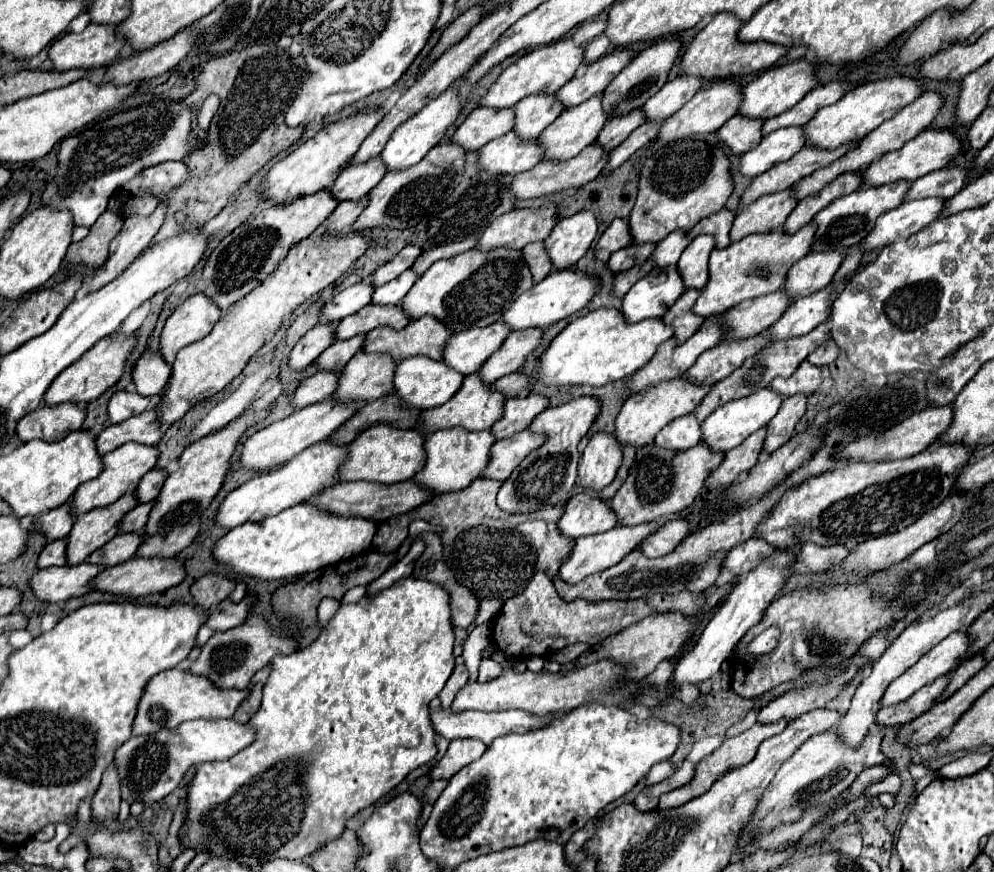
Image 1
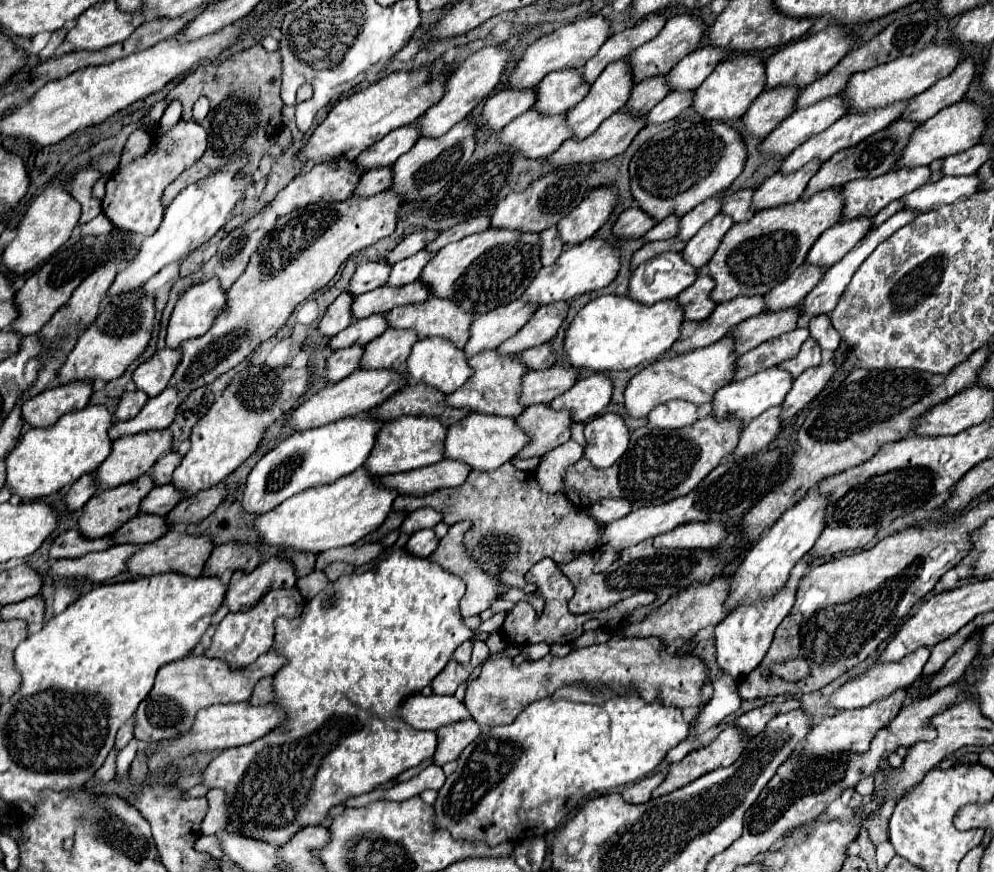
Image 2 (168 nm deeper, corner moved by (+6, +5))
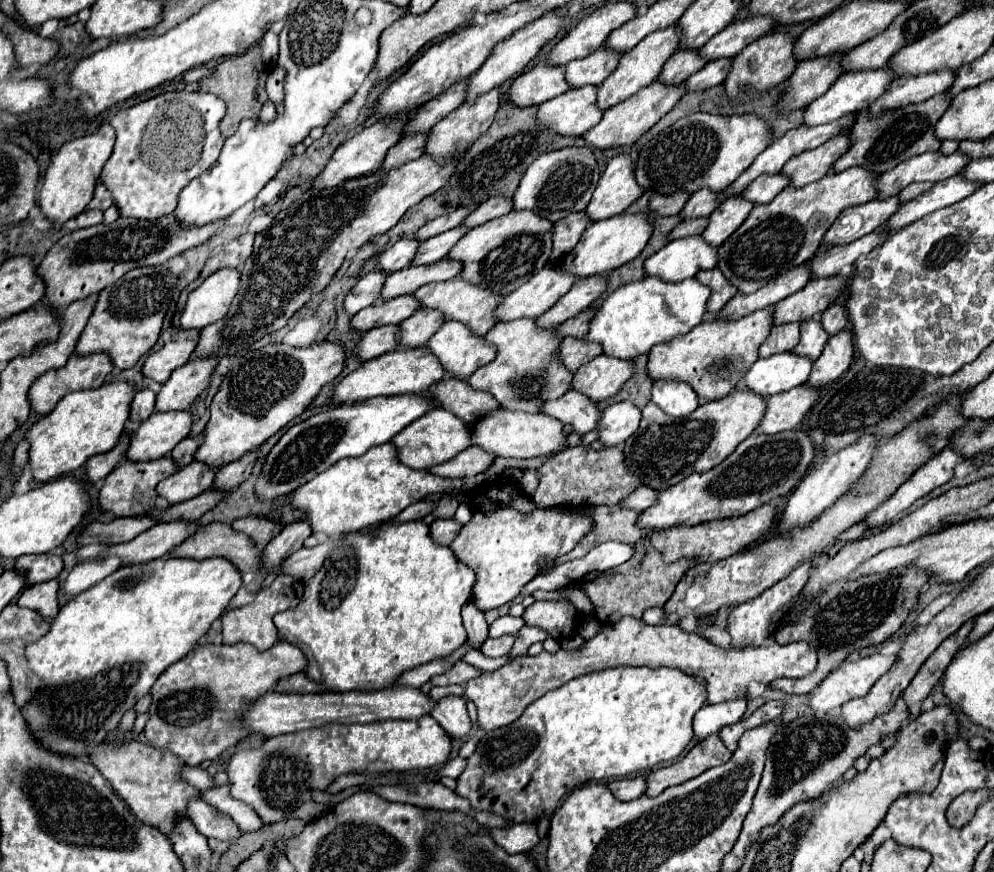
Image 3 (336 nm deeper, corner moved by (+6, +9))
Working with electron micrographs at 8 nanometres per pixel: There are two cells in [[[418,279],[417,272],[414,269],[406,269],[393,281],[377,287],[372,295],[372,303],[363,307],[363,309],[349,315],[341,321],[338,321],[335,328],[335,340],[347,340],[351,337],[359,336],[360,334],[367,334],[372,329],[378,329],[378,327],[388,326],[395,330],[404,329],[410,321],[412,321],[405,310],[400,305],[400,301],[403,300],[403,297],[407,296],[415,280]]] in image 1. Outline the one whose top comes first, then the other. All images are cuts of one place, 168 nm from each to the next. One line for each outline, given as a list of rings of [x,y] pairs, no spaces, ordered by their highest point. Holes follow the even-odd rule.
[[[406,269],[397,279],[377,287],[372,295],[372,303],[377,305],[400,304],[417,279],[418,275],[414,269]]]
[[[369,303],[363,309],[338,321],[335,328],[335,340],[347,340],[351,337],[367,334],[372,329],[388,326],[395,330],[404,329],[412,321],[400,304],[377,305]]]

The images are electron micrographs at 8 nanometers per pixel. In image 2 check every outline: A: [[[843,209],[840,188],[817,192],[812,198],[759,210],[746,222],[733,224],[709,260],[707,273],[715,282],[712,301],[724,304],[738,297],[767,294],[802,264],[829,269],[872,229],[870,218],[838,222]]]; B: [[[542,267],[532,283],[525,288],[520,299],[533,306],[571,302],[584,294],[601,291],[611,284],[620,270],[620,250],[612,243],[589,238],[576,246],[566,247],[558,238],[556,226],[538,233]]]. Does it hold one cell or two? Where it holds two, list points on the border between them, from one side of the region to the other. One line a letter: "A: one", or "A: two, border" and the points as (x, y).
A: two, border (838, 222), (833, 223), (812, 244), (806, 253), (804, 263)
B: two, border (566, 248), (551, 265), (542, 267)

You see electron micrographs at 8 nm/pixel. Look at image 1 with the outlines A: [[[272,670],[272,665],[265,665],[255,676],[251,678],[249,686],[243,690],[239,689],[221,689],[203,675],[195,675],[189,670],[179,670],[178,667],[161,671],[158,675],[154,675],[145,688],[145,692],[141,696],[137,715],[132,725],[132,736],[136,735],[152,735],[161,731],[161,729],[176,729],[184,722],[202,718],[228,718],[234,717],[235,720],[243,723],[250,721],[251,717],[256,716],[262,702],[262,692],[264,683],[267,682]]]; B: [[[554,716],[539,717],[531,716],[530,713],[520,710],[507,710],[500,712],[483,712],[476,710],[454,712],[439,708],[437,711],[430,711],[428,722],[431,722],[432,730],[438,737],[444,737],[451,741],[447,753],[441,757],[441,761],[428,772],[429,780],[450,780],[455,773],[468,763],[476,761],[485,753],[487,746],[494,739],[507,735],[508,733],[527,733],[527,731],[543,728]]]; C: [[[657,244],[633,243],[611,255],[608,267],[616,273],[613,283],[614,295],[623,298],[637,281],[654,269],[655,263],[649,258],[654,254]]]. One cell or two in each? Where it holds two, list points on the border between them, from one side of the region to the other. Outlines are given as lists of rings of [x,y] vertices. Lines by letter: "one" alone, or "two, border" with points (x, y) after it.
A: two, border (263, 683), (259, 681), (251, 689), (238, 705), (233, 714), (234, 716)
B: two, border (450, 740), (452, 738), (473, 737), (482, 740), (487, 745)
C: two, border (648, 259), (632, 266), (616, 274)

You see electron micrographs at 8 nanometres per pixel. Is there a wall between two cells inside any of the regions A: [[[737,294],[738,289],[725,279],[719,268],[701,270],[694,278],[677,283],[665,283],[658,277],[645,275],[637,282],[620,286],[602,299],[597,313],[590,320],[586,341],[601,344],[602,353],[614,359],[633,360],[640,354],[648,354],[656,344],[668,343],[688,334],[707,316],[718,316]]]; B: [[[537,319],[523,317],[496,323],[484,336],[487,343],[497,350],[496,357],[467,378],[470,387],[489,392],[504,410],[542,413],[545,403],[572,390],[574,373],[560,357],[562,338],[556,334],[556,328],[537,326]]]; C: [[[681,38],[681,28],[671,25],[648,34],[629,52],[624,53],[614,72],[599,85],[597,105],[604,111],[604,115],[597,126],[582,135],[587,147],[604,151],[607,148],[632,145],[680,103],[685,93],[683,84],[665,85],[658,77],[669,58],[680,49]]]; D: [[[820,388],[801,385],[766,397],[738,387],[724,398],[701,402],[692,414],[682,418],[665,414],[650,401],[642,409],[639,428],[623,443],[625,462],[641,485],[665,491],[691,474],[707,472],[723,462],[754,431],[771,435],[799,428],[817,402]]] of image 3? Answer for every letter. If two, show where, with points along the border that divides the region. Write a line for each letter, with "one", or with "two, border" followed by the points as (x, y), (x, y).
A: two, border (694, 278), (704, 283), (711, 290), (706, 305), (707, 315)
B: one
C: two, border (657, 79), (623, 101), (618, 101), (603, 110)
D: two, border (768, 397), (764, 414), (755, 428), (756, 430)

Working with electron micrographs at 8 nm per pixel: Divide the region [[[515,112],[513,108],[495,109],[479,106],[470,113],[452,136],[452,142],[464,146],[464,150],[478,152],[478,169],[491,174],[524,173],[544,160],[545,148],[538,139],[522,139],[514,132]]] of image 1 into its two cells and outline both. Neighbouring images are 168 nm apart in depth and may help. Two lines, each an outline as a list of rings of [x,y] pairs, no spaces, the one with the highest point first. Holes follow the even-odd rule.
[[[479,106],[470,113],[452,136],[452,142],[464,146],[464,150],[478,152],[489,141],[514,130],[513,108],[495,109]]]
[[[514,130],[509,131],[502,137],[489,141],[484,147],[478,149],[478,169],[491,174],[513,174],[524,173],[533,169],[541,160],[544,160],[545,148],[540,145],[538,139],[522,139]]]

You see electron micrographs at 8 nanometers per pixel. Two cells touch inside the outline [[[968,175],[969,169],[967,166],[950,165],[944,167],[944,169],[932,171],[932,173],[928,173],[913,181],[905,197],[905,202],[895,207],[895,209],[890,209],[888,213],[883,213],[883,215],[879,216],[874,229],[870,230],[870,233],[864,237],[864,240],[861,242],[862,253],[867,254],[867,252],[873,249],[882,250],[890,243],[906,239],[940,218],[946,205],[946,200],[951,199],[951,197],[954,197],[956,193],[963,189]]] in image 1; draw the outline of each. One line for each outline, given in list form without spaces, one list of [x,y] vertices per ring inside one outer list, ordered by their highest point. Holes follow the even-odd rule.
[[[948,166],[932,171],[912,182],[905,201],[939,197],[949,200],[966,185],[969,169],[966,166]]]
[[[926,197],[901,203],[879,216],[874,229],[862,240],[862,253],[873,249],[882,250],[897,240],[906,239],[930,225],[942,216],[946,200],[939,197]]]

